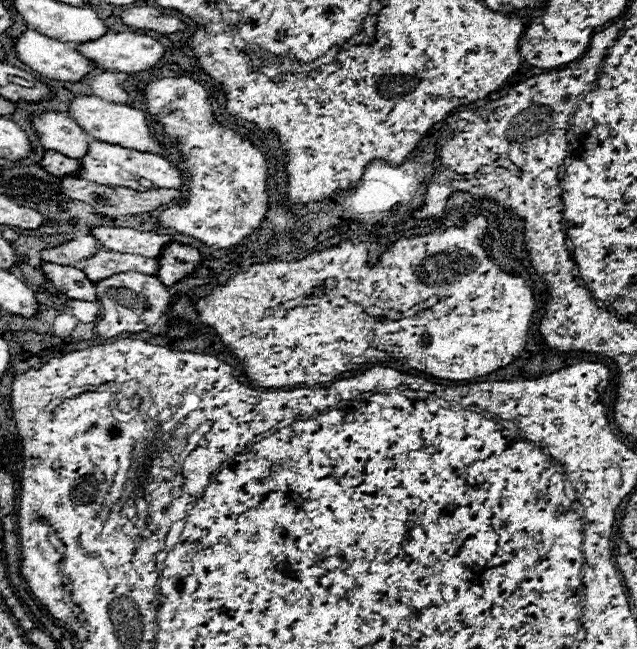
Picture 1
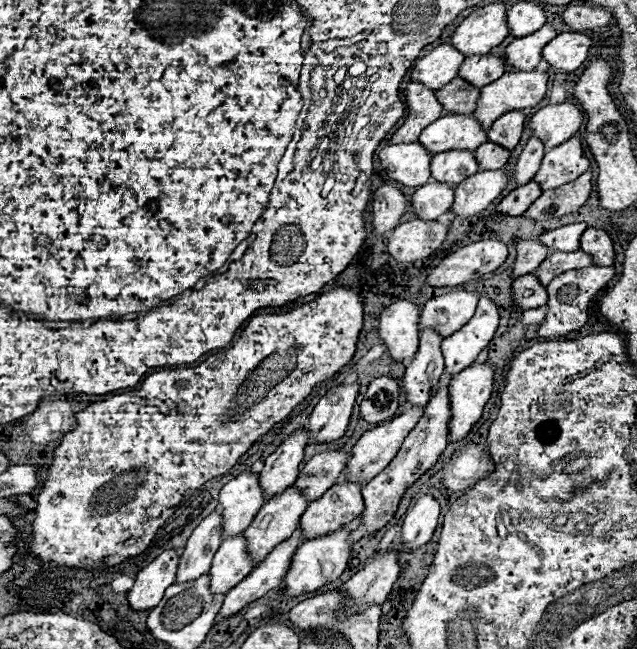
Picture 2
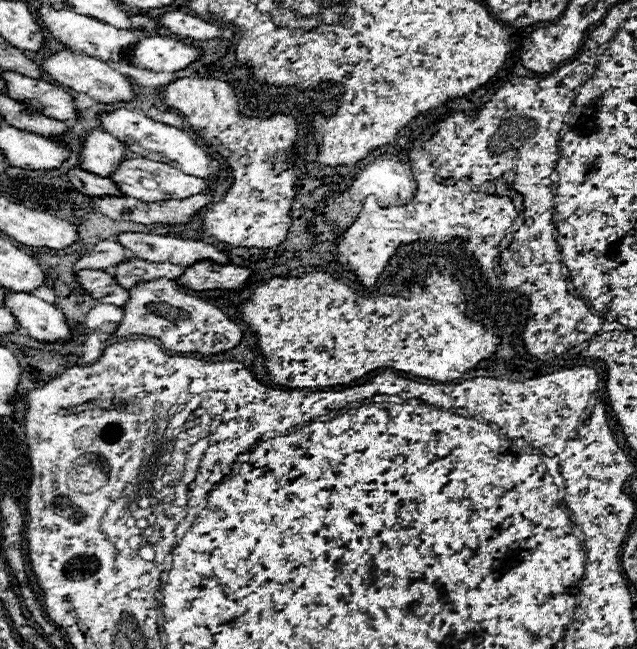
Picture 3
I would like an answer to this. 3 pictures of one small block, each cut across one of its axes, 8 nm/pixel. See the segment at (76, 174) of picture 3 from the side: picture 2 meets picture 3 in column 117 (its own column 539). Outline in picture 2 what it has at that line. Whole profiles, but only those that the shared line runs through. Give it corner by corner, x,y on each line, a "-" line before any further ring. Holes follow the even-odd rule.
528,182
524,186
518,186
516,190
512,190
500,204
498,204
498,212
506,214
506,216
522,216
528,206
532,204
532,200
536,200
540,196
542,188
538,182

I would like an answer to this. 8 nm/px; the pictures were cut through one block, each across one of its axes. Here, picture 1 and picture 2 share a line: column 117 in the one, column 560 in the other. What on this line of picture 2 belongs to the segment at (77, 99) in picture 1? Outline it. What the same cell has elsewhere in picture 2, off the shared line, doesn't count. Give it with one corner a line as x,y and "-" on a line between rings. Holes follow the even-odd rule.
562,102
540,108
532,116
530,128
534,136
540,136
540,140
544,140
546,148
554,148
564,144
564,140
572,138
580,130
582,122
582,108
572,102

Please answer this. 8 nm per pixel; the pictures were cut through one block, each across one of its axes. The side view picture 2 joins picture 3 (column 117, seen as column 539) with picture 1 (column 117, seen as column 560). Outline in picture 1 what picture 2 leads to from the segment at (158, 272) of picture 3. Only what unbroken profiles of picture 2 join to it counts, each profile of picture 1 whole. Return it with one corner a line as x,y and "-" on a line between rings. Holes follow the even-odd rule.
100,250
92,258
82,262
82,272
94,282
102,280
102,276
112,276
114,272
146,272
154,274
158,270
158,262
154,258
144,258
138,254
122,254

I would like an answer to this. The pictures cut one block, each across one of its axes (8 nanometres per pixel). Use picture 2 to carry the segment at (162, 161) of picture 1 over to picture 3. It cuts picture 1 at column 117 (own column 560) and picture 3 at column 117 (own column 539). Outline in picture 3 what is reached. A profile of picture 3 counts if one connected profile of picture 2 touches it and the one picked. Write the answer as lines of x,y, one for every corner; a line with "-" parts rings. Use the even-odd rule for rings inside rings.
130,158
126,160
112,176
112,180
118,180
118,186
122,186
122,192
128,196
134,196
142,202
158,202
158,200
186,200
194,194
202,194
208,190
208,182
196,176
188,176
180,172
178,168
164,164
164,162
154,162
148,158

